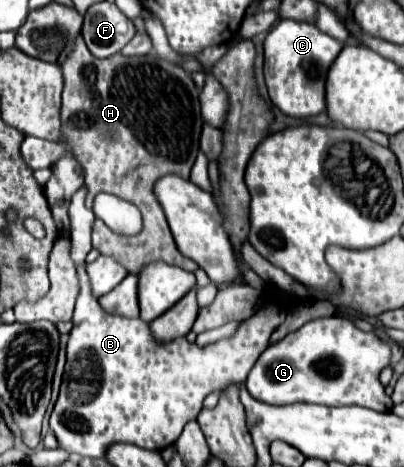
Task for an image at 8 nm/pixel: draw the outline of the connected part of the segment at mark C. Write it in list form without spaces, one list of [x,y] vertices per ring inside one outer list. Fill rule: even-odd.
[[[295,19],[277,21],[265,37],[265,83],[273,105],[289,117],[313,117],[325,111],[327,71],[343,43],[321,33],[315,25]]]

